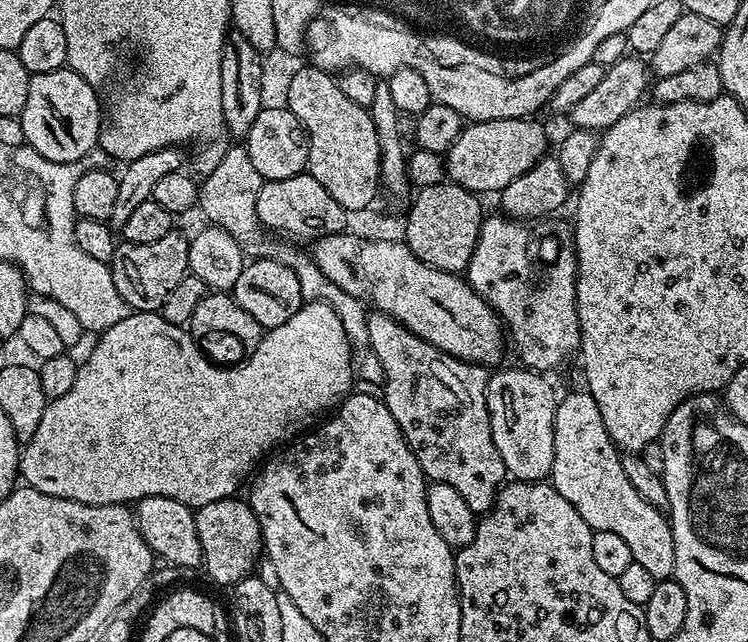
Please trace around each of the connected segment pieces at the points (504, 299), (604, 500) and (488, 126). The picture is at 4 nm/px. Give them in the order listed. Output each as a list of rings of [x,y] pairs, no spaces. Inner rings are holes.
[[[495,214],[480,225],[480,241],[466,269],[466,279],[500,317],[510,344],[520,355],[523,367],[541,374],[577,355],[580,346],[580,318],[576,305],[576,245],[571,231],[563,232],[552,222],[525,222]]]
[[[587,390],[559,397],[554,418],[554,466],[550,483],[562,498],[566,498],[566,502],[570,502],[570,506],[574,506],[574,510],[578,510],[578,514],[582,514],[593,532],[610,530],[619,534],[626,541],[626,546],[630,546],[633,561],[643,566],[653,578],[666,580],[675,573],[674,538],[669,517],[661,509],[650,506],[650,502],[630,486],[630,478],[626,478],[626,470],[622,470],[616,444],[606,430],[606,422],[602,422],[602,410],[598,410],[598,402],[594,402]]]
[[[498,118],[469,123],[446,154],[447,179],[477,194],[499,194],[514,178],[526,174],[526,170],[545,159],[548,132],[538,121],[536,118]]]

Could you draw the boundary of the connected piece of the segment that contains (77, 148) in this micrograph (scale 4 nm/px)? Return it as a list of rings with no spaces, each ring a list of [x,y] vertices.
[[[67,66],[46,74],[31,74],[30,95],[19,114],[24,143],[50,162],[72,164],[81,160],[100,143],[102,100],[96,96],[97,89]]]

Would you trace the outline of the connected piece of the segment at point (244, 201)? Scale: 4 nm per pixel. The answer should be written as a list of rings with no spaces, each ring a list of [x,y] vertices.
[[[233,145],[218,162],[218,167],[203,177],[199,185],[199,198],[197,200],[198,212],[207,219],[207,223],[215,227],[224,228],[238,242],[245,257],[249,259],[265,259],[280,262],[284,266],[290,266],[294,274],[298,276],[299,286],[305,301],[320,300],[328,304],[342,320],[342,326],[346,329],[347,340],[351,344],[353,371],[357,379],[371,382],[383,387],[385,382],[385,370],[382,362],[379,362],[376,351],[370,344],[370,332],[368,326],[368,310],[363,301],[346,294],[340,287],[331,282],[330,278],[323,274],[307,251],[300,251],[290,244],[272,240],[257,214],[258,193],[263,184],[261,175],[251,161],[247,147]]]

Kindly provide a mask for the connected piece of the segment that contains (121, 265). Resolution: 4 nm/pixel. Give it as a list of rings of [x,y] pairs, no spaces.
[[[174,230],[158,242],[117,243],[110,267],[114,286],[118,286],[118,294],[122,294],[129,309],[138,312],[159,312],[167,296],[174,291],[174,286],[178,286],[178,282],[182,282],[182,278],[189,275],[188,241],[187,235],[183,236],[180,230]]]

